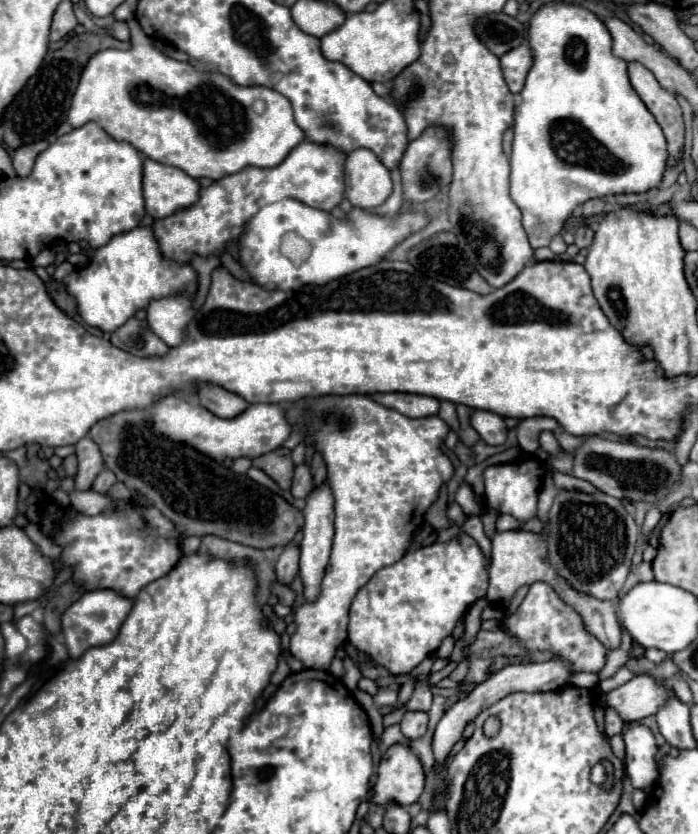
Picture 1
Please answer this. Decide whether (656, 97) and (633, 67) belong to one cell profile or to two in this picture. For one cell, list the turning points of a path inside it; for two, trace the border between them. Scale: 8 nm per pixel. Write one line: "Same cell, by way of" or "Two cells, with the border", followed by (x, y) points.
Same cell, by way of (640, 82)

